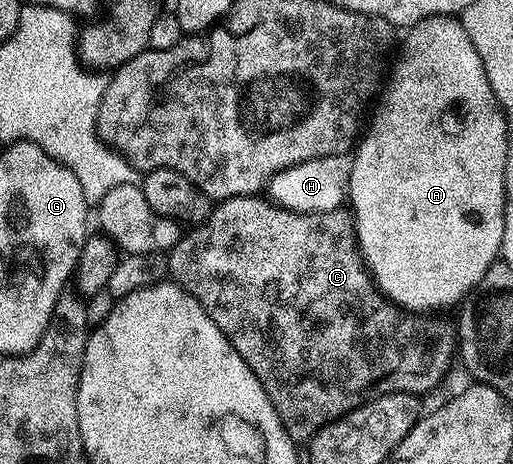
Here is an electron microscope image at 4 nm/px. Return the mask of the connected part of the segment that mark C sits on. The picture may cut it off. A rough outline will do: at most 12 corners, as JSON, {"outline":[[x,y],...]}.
{"outline":[[218,201],[167,254],[308,443],[425,396],[456,333],[348,209]]}

